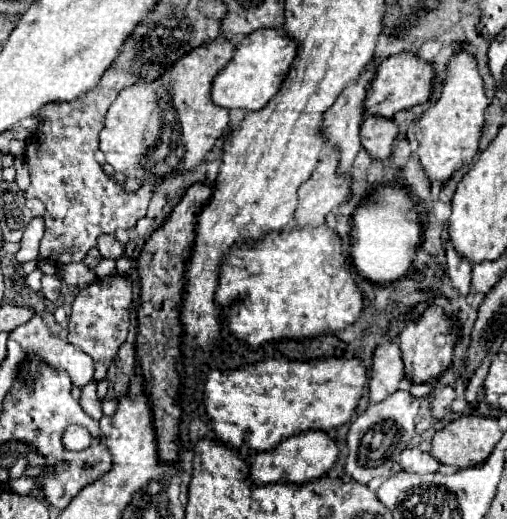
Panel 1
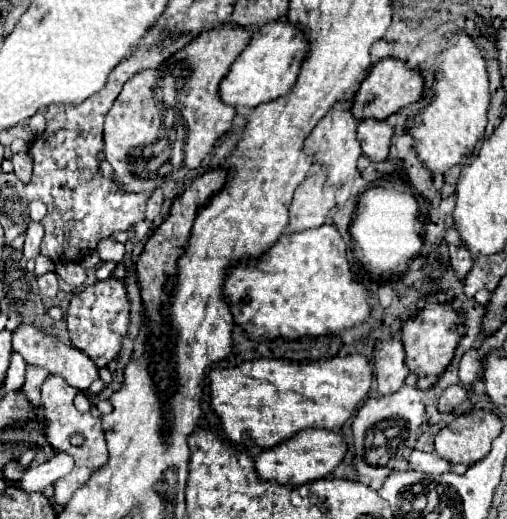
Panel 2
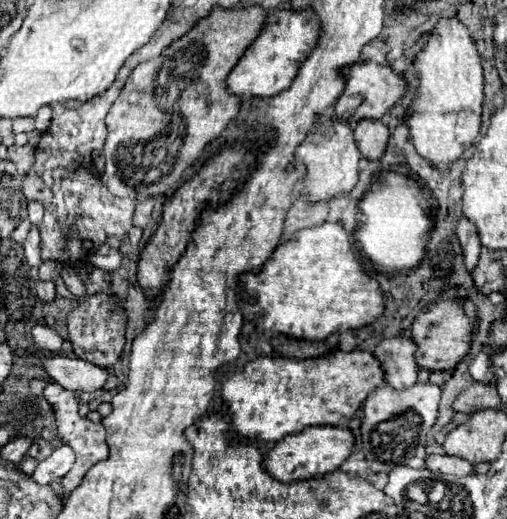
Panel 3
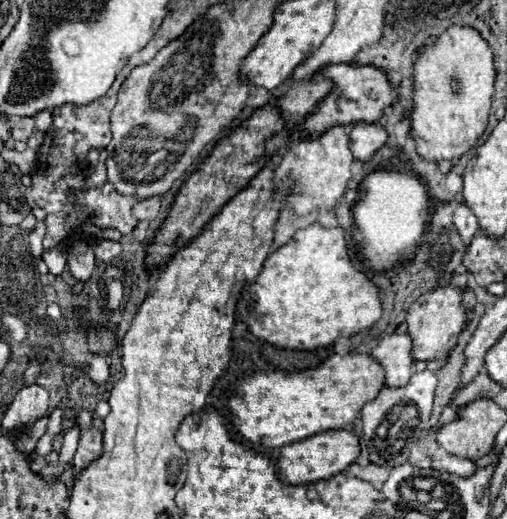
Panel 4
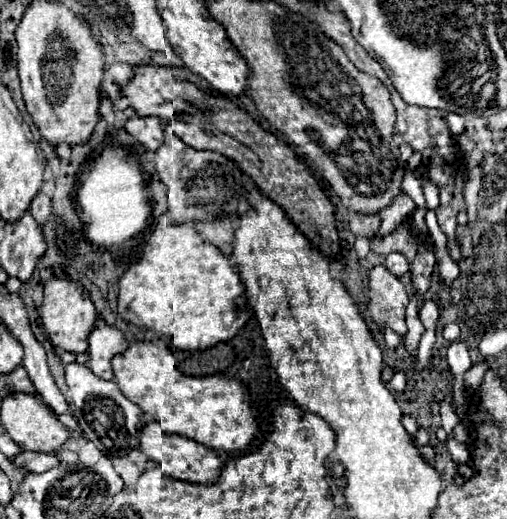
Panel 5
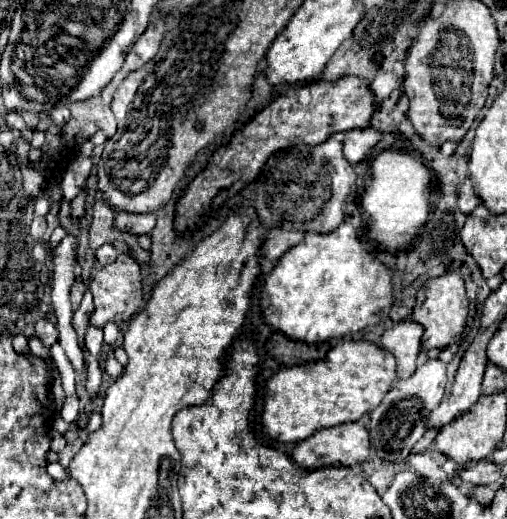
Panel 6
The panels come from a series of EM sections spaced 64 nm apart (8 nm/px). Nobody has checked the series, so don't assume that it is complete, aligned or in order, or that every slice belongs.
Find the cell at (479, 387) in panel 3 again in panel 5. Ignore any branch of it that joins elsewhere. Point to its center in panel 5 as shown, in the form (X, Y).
(19, 381)

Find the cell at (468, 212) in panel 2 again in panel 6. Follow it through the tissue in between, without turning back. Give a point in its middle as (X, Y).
(504, 144)

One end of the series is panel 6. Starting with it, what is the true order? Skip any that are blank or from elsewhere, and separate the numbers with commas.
6, 5, 4, 3, 2, 1

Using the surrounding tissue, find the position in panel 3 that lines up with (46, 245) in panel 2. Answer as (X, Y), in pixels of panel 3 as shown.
(43, 249)

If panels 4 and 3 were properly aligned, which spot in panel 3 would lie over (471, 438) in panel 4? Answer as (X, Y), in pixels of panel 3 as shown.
(480, 444)

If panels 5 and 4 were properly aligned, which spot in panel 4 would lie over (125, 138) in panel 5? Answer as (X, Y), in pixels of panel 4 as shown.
(382, 147)

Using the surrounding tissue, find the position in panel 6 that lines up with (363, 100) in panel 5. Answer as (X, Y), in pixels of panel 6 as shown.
(142, 93)

